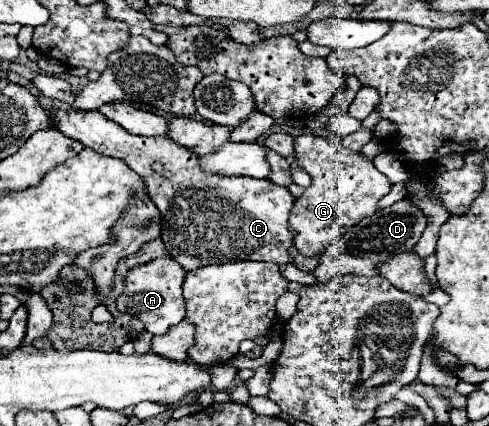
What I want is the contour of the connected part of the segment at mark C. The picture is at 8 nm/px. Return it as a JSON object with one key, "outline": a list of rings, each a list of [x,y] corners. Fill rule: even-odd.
{"outline":[[[59,109],[53,127],[101,155],[127,161],[127,165],[145,179],[151,199],[163,215],[161,239],[171,257],[185,271],[241,259],[273,261],[277,265],[293,261],[289,249],[295,243],[295,235],[289,229],[289,217],[297,199],[287,187],[279,187],[269,179],[219,177],[217,173],[207,173],[199,169],[199,155],[191,153],[191,149],[183,149],[165,137],[131,135],[113,121],[107,121],[99,111]],[[155,161],[165,165],[163,175],[151,171]]]}

